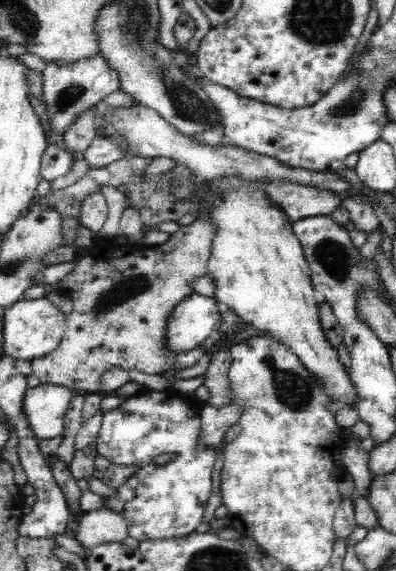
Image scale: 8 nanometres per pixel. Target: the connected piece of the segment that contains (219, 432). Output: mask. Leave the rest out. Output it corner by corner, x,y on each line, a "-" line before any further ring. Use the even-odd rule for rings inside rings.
205,402
204,407
200,410
201,417
201,437
200,444
209,448
218,447
227,430
239,422
239,407
229,403
226,407
213,407

